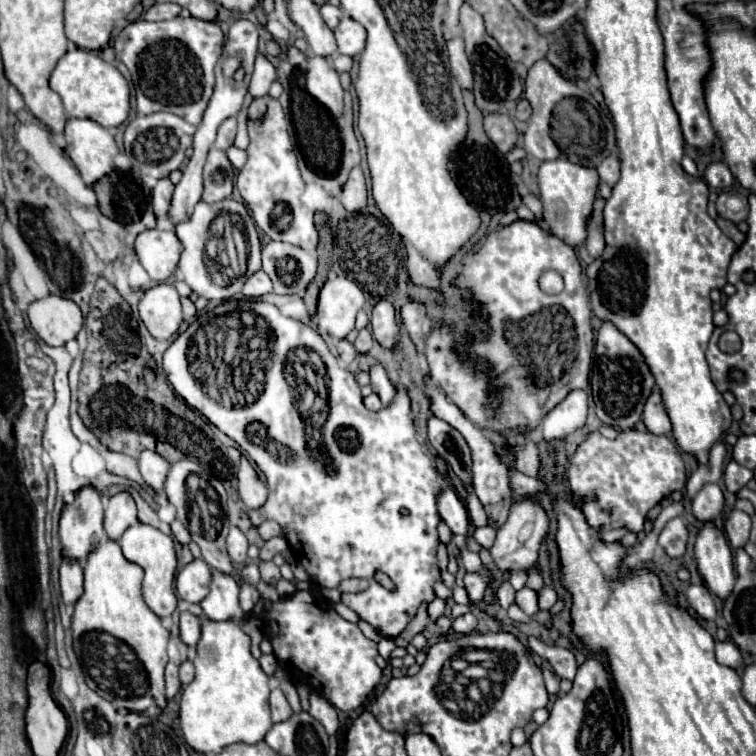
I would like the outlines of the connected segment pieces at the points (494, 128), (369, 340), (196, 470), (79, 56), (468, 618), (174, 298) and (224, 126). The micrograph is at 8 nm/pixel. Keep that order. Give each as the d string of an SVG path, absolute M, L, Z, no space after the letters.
M484 114L484 130L502 154L510 152L518 140L514 122L506 114Z
M368 328L360 330L360 338L356 340L356 346L358 346L358 352L370 352L374 344L374 338L372 338L372 332Z
M190 460L176 462L166 478L166 496L178 510L178 520L188 526L188 494L186 494L186 478L188 474L202 474L202 466Z
M72 48L60 58L52 76L50 88L62 98L66 114L72 118L90 118L104 128L120 126L130 114L130 88L120 70L96 54L80 48Z
M468 612L468 614L464 614L464 616L460 616L460 618L456 618L454 622L452 622L452 628L454 628L454 632L458 632L458 634L470 634L474 628L476 628L476 616L472 614L472 612Z
M164 282L146 290L138 304L138 312L144 326L156 340L168 340L176 334L182 322L182 308L174 284Z
M232 116L232 118L226 118L226 120L220 124L214 146L220 148L220 150L228 150L228 148L234 144L234 138L236 138L236 118Z

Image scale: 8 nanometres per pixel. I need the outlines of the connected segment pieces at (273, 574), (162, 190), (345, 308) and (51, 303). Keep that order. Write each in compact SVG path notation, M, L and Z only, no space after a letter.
M268 560L268 562L260 562L258 564L260 566L260 572L262 572L262 580L264 582L268 582L268 584L276 584L282 576L280 576L280 568L272 562L272 560Z
M162 178L154 186L154 190L152 190L152 204L154 204L154 212L156 212L158 218L164 218L164 220L168 218L166 212L168 212L170 200L172 200L172 190L174 190L174 184L170 182L170 178Z
M346 276L328 280L318 298L318 328L328 330L334 338L344 338L350 330L354 330L354 318L364 302L364 292L354 280L348 280Z
M52 294L30 304L28 320L48 346L64 346L74 340L84 324L82 312L72 300Z

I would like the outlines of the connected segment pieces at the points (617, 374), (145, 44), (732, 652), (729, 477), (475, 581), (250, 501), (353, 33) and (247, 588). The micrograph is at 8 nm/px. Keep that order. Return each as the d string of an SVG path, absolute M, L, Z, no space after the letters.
M604 322L598 330L590 386L596 402L596 414L604 424L618 430L630 430L640 422L640 414L654 386L654 378L640 350L636 350L636 346L628 342L628 338L620 334L620 330L616 330L616 326L608 326L608 322Z
M176 16L162 22L136 20L114 38L116 56L126 64L134 82L138 114L168 110L180 114L194 126L200 124L212 96L214 66L222 54L222 46L224 34L220 26L194 16Z
M716 642L716 660L722 666L728 666L732 670L738 670L742 666L740 650L734 644L728 644L728 642Z
M728 462L726 470L724 470L724 484L730 492L738 492L740 488L744 488L748 482L752 480L752 470L740 466L738 462Z
M466 574L464 576L464 588L468 592L470 604L472 606L480 606L482 598L484 598L484 588L486 588L486 574Z
M246 456L240 460L240 470L238 470L238 492L240 498L248 508L260 508L266 498L268 498L268 488L266 484L258 478L254 466L248 462Z
M344 16L340 20L338 28L334 30L334 36L336 36L336 42L338 42L340 54L356 56L366 46L366 28L362 24L358 24L356 20L352 20L350 16Z
M240 582L240 606L246 614L252 612L252 608L258 600L260 600L260 594L258 594L256 586L252 586L248 582Z

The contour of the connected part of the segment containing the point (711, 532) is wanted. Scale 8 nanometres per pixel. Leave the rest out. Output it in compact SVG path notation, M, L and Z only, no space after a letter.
M706 522L698 534L694 562L706 588L720 600L726 600L734 590L734 562L724 532L716 530L712 522Z

